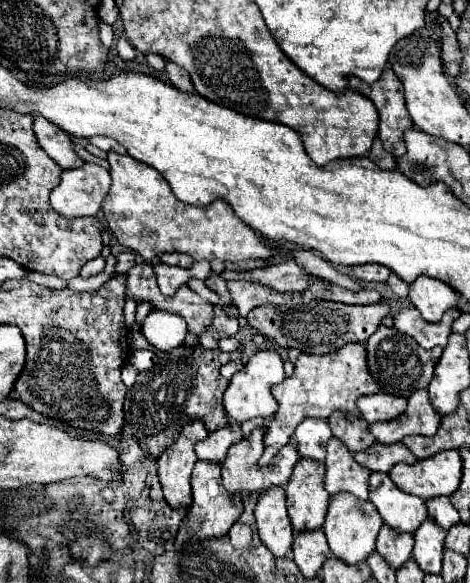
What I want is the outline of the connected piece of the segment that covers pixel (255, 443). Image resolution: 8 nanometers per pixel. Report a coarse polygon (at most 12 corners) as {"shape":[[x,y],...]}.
{"shape":[[264,429],[234,443],[222,463],[222,485],[262,493],[282,487],[298,461],[286,445],[266,469],[258,465]]}

